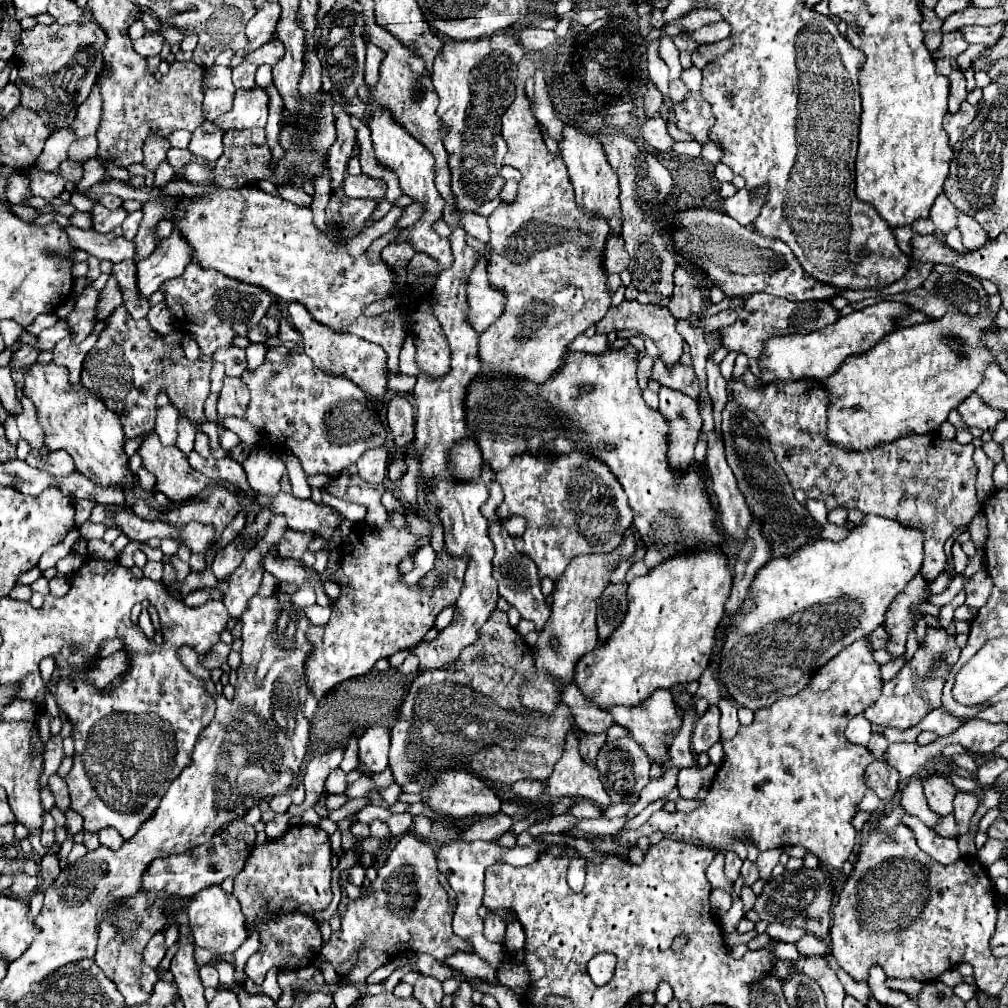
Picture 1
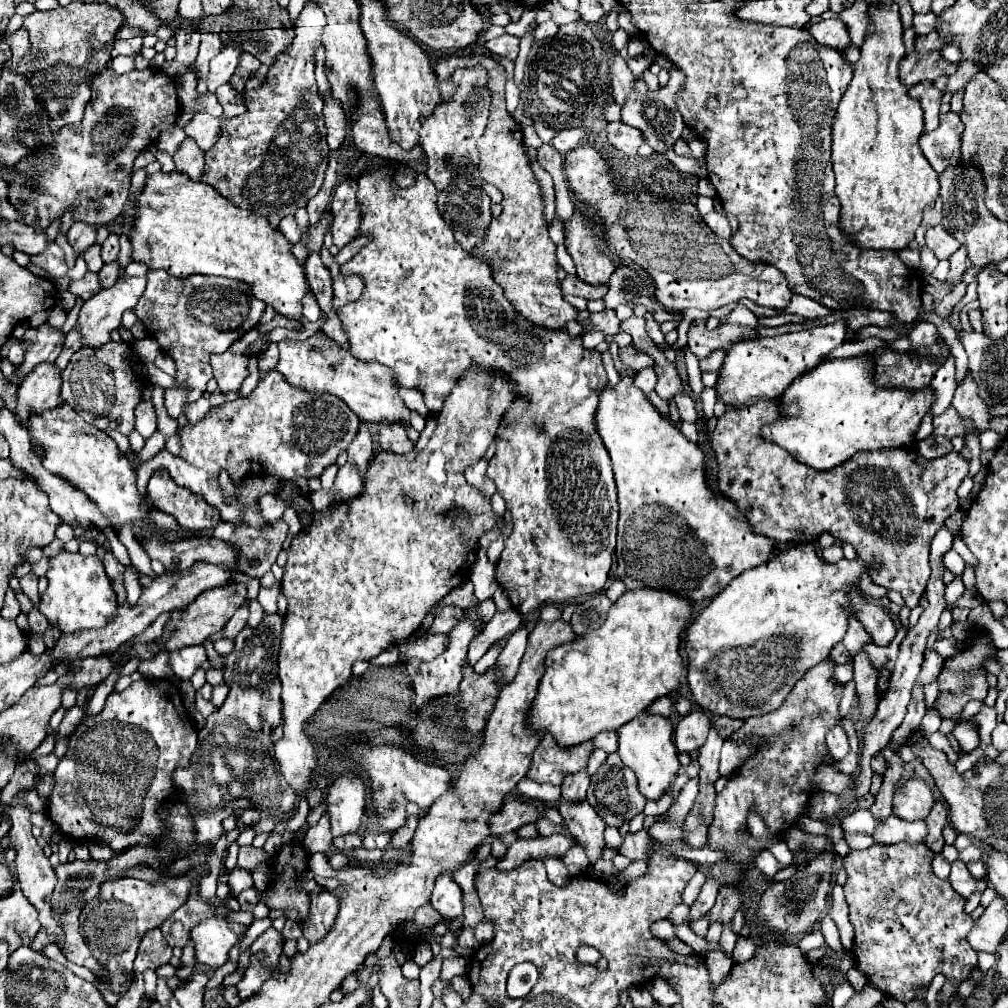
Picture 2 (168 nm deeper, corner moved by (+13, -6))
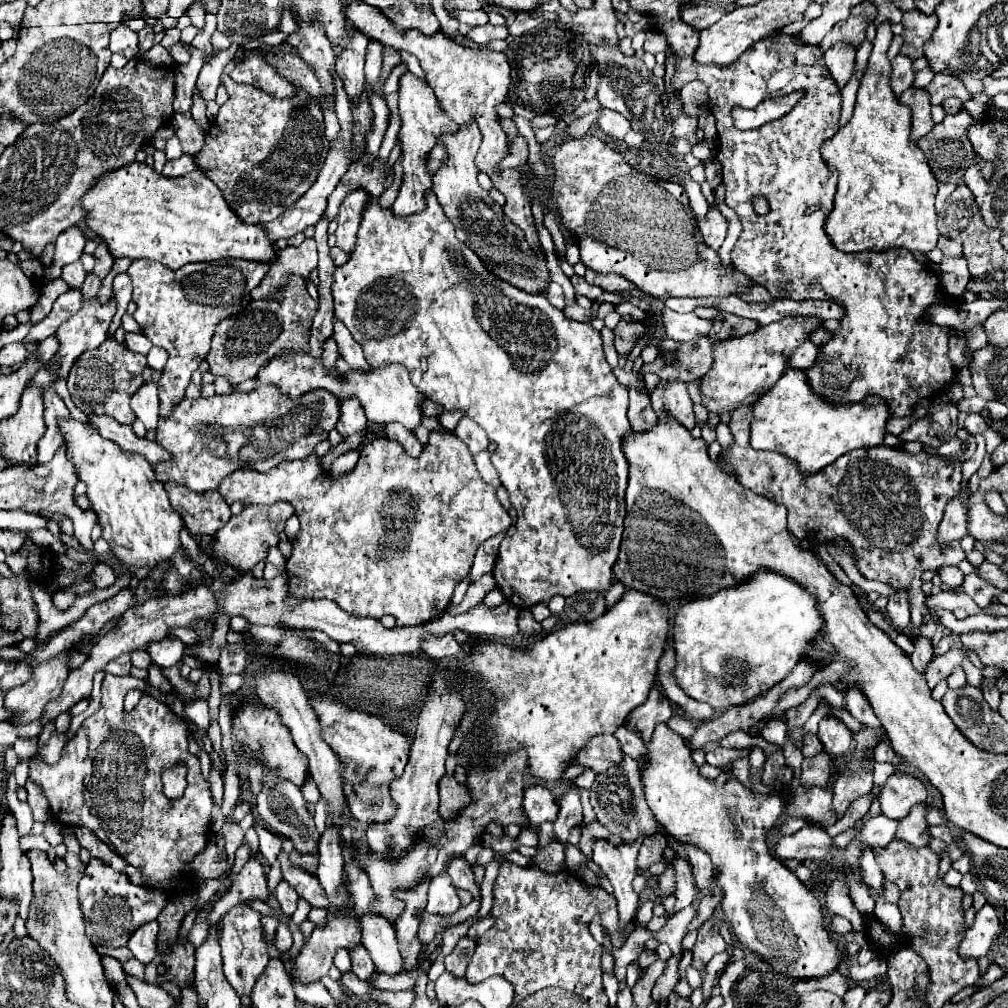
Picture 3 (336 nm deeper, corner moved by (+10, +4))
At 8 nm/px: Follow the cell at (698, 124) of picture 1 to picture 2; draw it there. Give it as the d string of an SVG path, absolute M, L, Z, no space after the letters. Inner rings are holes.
M673 68L669 82L655 92L651 92L645 86L645 82L641 78L637 78L635 92L631 92L631 96L627 96L627 104L621 106L621 122L625 122L627 126L633 126L633 128L639 128L643 132L643 140L657 154L665 154L669 148L673 148L685 128L683 116L679 114L679 110L675 106L675 94L679 92L681 86L683 86L683 72L679 72L677 68Z

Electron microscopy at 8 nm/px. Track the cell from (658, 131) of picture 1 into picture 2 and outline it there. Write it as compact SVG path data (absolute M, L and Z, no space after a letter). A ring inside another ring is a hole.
M623 122L607 124L607 140L609 140L609 144L613 144L617 150L621 150L627 156L635 156L637 148L643 144L641 132Z

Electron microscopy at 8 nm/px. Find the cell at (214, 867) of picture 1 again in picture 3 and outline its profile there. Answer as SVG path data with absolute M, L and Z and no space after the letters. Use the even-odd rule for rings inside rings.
M90 858L86 872L78 886L80 906L86 922L86 936L94 946L126 946L130 934L138 926L156 920L166 906L166 890L156 890L140 884L132 884L124 872L118 872L98 858Z

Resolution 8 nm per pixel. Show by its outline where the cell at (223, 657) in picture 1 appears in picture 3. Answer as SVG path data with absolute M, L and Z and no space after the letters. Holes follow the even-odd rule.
M176 636L166 638L166 642L154 642L154 646L150 646L150 658L154 664L162 666L162 668L170 668L174 664L178 664L184 656L184 642Z

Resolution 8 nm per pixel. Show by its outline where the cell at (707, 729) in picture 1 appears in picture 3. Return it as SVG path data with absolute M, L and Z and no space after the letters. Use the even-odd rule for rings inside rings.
M672 716L670 720L668 720L668 726L672 728L672 730L676 730L682 738L686 738L686 740L690 740L692 736L694 736L694 732L698 730L698 724L694 722L694 720L688 720L686 716Z

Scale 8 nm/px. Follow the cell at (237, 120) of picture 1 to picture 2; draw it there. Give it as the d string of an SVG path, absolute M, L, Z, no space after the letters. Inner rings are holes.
M195 114L193 120L185 126L185 134L197 142L197 146L207 152L219 138L219 118L211 118L209 114Z

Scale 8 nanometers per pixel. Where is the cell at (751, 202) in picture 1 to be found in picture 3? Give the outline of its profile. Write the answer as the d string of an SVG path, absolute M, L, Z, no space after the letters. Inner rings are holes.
M714 206L708 210L708 214L698 222L698 228L700 232L704 234L704 242L718 250L726 238L726 232L728 232L728 220L720 214L720 210Z

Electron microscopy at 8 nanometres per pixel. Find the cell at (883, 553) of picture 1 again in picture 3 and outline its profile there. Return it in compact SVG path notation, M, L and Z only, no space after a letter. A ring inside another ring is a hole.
M758 570L744 582L722 588L710 598L692 600L684 604L674 618L674 646L676 646L676 668L674 676L678 686L694 700L710 704L714 710L726 710L730 706L746 704L756 696L768 692L772 686L782 682L790 670L806 656L804 652L814 644L826 620L818 610L818 600L796 580L778 574L774 570Z

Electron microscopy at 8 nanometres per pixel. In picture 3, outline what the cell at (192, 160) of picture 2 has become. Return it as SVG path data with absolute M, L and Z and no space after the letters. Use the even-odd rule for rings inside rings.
M180 156L176 160L168 160L162 174L166 176L184 176L184 174L190 174L192 170L196 170L196 162L194 162L194 156Z

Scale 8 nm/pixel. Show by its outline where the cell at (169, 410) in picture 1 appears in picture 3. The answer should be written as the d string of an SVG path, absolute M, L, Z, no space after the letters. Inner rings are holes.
M146 382L140 386L140 390L132 398L132 410L138 420L144 422L146 430L154 430L158 426L158 412L160 400L158 400L158 386L156 382Z

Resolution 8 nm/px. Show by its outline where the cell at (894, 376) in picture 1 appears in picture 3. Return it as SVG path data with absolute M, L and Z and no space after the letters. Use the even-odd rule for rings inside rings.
M790 368L774 384L774 390L754 404L750 444L756 450L782 452L794 458L804 474L814 474L850 450L880 446L888 434L888 418L890 408L884 398L870 394L860 402L832 404L812 390L804 370Z

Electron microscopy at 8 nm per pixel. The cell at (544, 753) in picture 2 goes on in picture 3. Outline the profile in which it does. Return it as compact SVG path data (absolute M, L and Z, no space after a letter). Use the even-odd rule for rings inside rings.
M612 734L594 736L570 764L584 764L582 768L592 768L594 772L606 772L610 766L622 760L618 740Z

